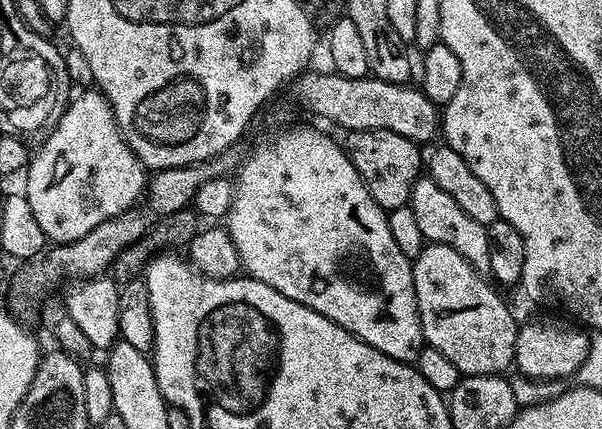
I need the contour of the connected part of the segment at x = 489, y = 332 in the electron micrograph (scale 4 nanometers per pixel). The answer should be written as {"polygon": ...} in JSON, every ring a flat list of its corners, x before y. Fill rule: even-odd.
{"polygon":[[425,243,412,260,412,277,427,347,446,354,465,376,498,376,513,367,518,321,512,317,507,302,458,250,445,244]]}

